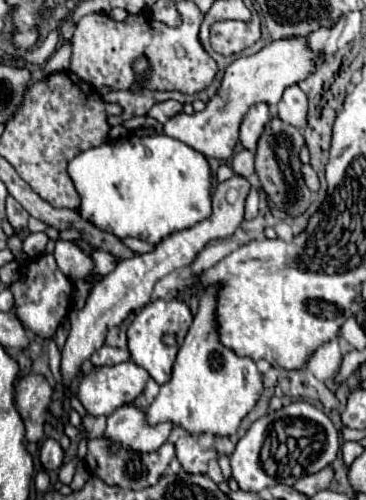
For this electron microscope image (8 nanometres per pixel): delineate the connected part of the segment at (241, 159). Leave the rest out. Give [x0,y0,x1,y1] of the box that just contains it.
[231,151,255,179]

